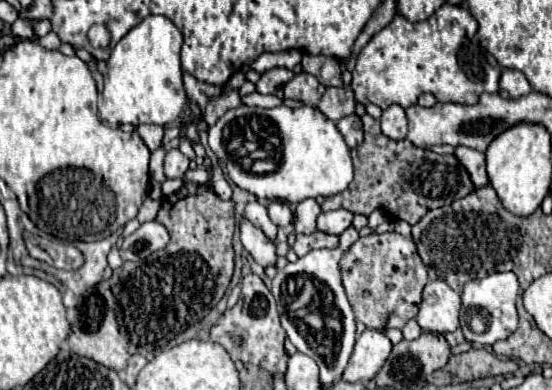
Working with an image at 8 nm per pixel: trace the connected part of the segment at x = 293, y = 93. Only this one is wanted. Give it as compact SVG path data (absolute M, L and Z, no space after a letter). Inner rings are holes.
M299 73L291 81L287 81L283 91L285 91L287 99L295 99L295 101L301 101L303 105L317 107L321 95L325 93L325 87L317 81L315 75Z

